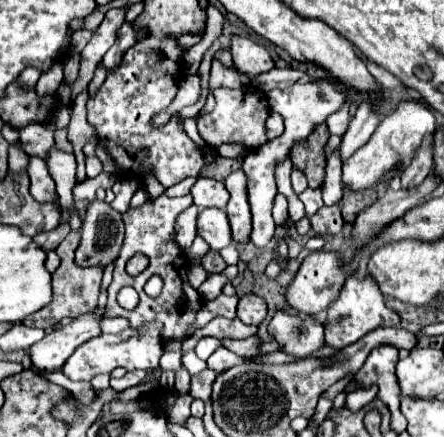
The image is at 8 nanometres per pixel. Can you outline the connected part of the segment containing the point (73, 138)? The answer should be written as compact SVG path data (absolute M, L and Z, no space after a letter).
M87 92L79 94L77 100L73 102L73 110L71 110L71 122L69 122L69 134L67 140L73 144L74 155L77 162L76 169L76 183L86 180L85 172L85 155L83 153L83 146L87 142L95 140L95 130L91 130L87 126L85 120L85 102L87 102Z

